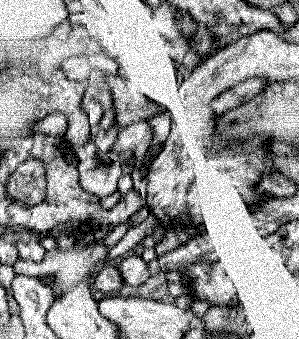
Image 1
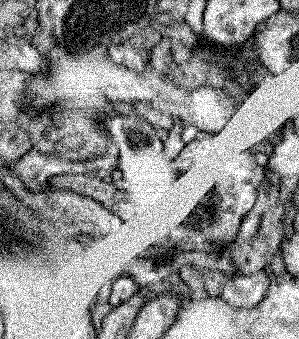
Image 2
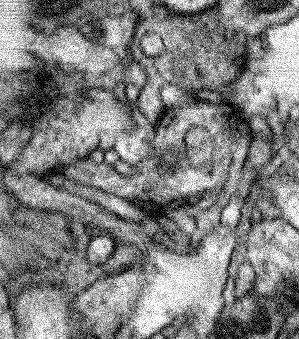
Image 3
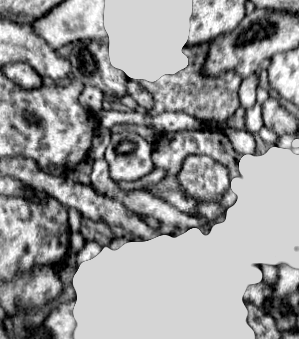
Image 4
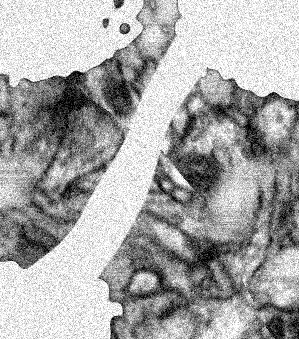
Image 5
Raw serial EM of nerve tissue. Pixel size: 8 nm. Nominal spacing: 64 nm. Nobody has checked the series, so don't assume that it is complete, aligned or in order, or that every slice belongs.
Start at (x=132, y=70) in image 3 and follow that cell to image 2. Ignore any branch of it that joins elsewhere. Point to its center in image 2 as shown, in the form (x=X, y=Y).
(x=155, y=118)

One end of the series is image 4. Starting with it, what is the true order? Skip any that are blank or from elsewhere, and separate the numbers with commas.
4, 1, 3, 5, 2

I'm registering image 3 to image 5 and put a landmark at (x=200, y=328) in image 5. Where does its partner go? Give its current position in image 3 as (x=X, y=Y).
(x=158, y=278)

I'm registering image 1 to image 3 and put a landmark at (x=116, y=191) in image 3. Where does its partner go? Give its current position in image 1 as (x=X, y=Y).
(x=118, y=219)

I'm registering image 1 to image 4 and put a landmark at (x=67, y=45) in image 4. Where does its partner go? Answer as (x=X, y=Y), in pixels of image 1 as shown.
(x=187, y=70)

